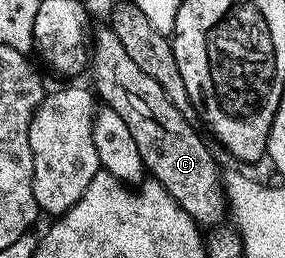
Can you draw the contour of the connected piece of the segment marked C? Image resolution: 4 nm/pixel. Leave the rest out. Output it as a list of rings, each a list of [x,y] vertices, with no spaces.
[[[103,27],[93,30],[88,73],[94,76],[93,92],[101,100],[102,97],[106,100],[103,101],[105,108],[116,111],[116,115],[124,119],[128,131],[132,131],[140,159],[146,165],[146,173],[160,182],[164,191],[168,191],[178,206],[188,211],[193,221],[206,226],[216,224],[222,216],[225,218],[228,198],[222,183],[222,173],[209,147],[190,126],[191,118],[180,115],[180,111],[172,107],[172,99],[164,95],[160,83],[136,67],[136,62],[129,57],[128,51],[124,51],[120,39],[116,39],[113,29]]]

